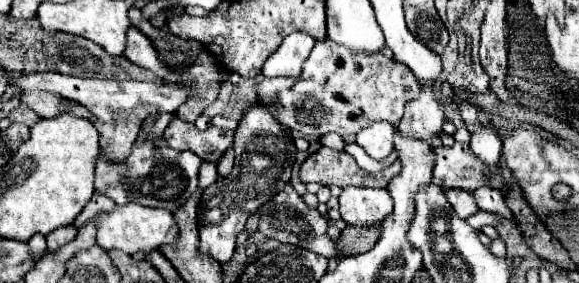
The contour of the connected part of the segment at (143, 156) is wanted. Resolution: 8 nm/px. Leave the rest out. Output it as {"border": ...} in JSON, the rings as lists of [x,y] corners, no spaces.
{"border":[[[145,138],[135,140],[131,146],[131,154],[123,164],[115,164],[113,168],[103,168],[103,156],[105,152],[99,152],[97,164],[95,164],[95,190],[99,194],[109,196],[117,204],[137,202],[151,208],[163,208],[169,212],[175,212],[185,200],[199,188],[197,186],[197,172],[201,158],[191,152],[177,152],[171,146],[167,146],[165,138]]]}

